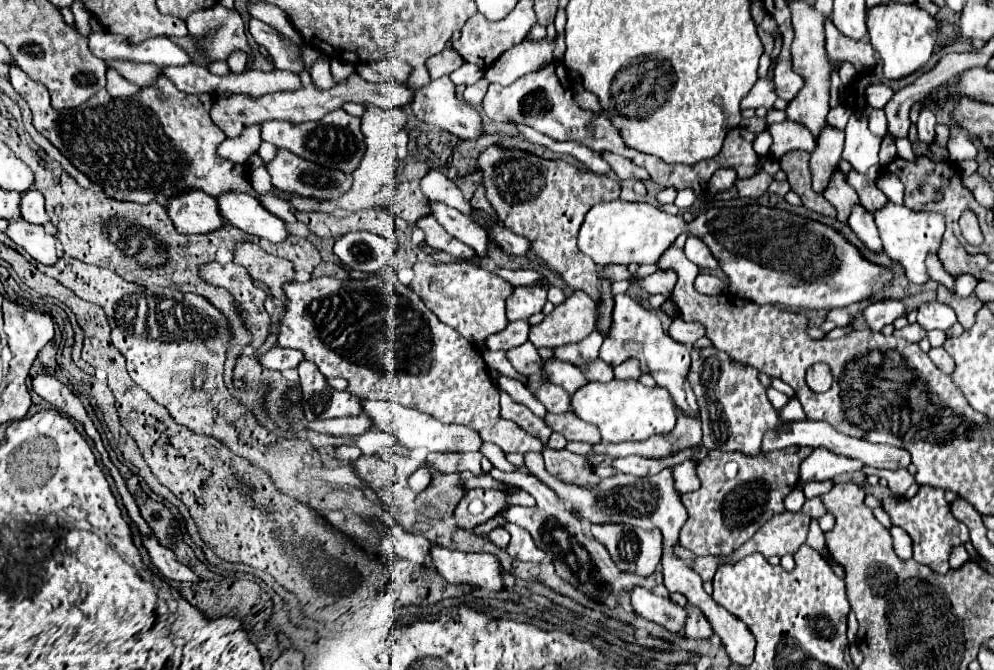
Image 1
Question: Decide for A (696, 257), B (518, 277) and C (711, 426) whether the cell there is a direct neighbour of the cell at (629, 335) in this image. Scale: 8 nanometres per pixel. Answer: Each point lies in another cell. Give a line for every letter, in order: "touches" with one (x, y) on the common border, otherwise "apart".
A: apart
B: apart
C: touches (690, 384)

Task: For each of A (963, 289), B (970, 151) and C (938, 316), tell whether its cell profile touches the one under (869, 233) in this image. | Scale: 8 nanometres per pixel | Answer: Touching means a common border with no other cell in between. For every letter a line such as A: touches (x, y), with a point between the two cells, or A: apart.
A: apart
B: apart
C: apart

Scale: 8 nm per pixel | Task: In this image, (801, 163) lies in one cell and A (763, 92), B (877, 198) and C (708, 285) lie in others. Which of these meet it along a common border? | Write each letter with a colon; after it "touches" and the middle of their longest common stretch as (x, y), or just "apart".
A: apart
B: apart
C: apart

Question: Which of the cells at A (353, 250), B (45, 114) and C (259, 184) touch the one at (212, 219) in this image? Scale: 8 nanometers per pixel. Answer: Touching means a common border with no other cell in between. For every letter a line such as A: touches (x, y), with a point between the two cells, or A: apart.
A: apart
B: touches (190, 188)
C: apart

